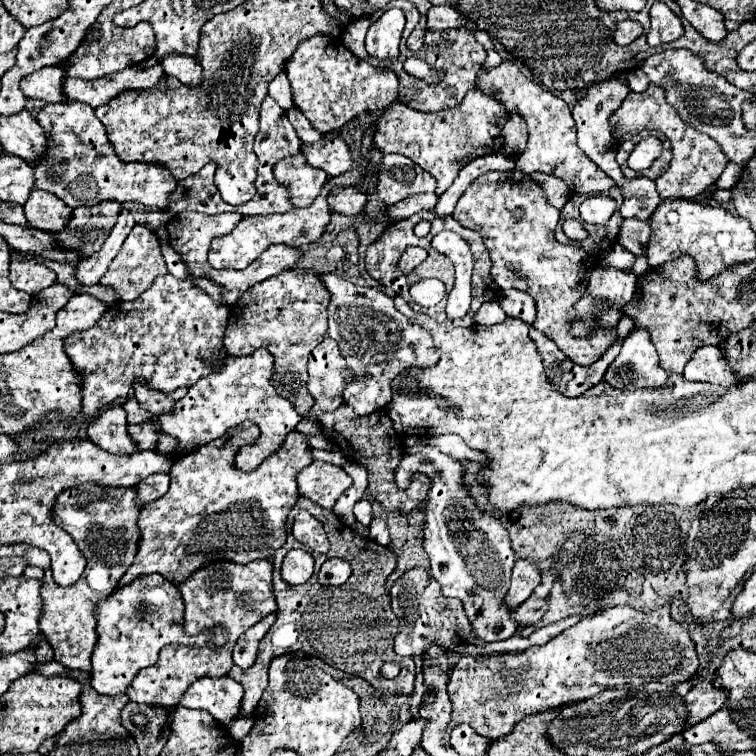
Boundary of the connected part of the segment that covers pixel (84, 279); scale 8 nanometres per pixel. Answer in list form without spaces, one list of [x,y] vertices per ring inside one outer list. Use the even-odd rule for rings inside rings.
[[[123,210],[117,218],[117,224],[115,228],[111,230],[109,238],[105,240],[105,244],[101,246],[99,252],[95,252],[95,256],[89,256],[85,260],[81,260],[75,268],[75,280],[81,284],[81,286],[91,286],[91,284],[97,284],[99,278],[107,272],[111,260],[117,256],[121,244],[125,242],[127,234],[131,232],[131,228],[135,226],[135,220],[133,220],[133,214],[129,210]]]

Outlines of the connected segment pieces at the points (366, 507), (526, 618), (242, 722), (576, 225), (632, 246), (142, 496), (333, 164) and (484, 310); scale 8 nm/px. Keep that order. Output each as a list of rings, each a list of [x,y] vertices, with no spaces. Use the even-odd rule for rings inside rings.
[[[359,500],[357,506],[355,506],[355,516],[357,516],[357,522],[363,524],[365,528],[369,526],[369,522],[373,520],[373,508],[371,508],[371,502],[369,500]]]
[[[533,594],[533,596],[527,598],[521,606],[515,608],[513,618],[515,618],[521,626],[531,626],[531,624],[539,622],[545,612],[547,612],[547,600],[545,600],[545,598],[537,598],[537,596]]]
[[[251,714],[251,716],[239,716],[239,718],[235,718],[227,728],[229,728],[229,734],[233,738],[243,740],[243,736],[247,736],[247,732],[253,728],[253,724],[255,724],[255,718]]]
[[[569,218],[569,220],[563,224],[563,230],[565,230],[565,234],[567,234],[571,240],[583,240],[583,238],[587,238],[587,230],[583,228],[583,224],[581,224],[579,220]]]
[[[623,220],[617,242],[635,256],[645,256],[647,240],[651,236],[651,226],[641,220]]]
[[[153,474],[137,484],[137,502],[147,504],[161,498],[169,488],[169,474]]]
[[[321,138],[315,144],[303,146],[303,154],[307,156],[309,164],[325,170],[329,176],[339,176],[353,166],[351,152],[349,152],[343,138],[337,138],[337,140],[335,138],[333,140]]]
[[[487,302],[487,304],[483,304],[481,310],[475,314],[475,322],[485,326],[497,324],[497,322],[501,322],[503,318],[507,318],[507,316],[505,316],[505,312],[499,308],[497,302]]]

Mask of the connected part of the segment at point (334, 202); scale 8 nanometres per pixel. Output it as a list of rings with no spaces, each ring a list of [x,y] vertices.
[[[337,188],[329,194],[329,204],[335,212],[345,214],[345,216],[365,216],[365,206],[367,206],[367,196],[359,192],[357,188]]]

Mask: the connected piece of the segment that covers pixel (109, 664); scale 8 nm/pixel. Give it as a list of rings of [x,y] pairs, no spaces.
[[[157,574],[141,576],[127,586],[117,588],[111,596],[101,600],[101,604],[95,604],[95,618],[97,618],[97,634],[99,640],[93,650],[93,674],[89,678],[89,684],[105,696],[115,696],[119,692],[125,692],[135,674],[151,664],[157,662],[157,654],[163,646],[179,642],[187,646],[203,646],[203,644],[215,644],[221,646],[227,640],[227,632],[223,628],[213,628],[209,636],[191,638],[183,630],[183,600],[181,592],[167,582],[165,578],[159,578]]]

